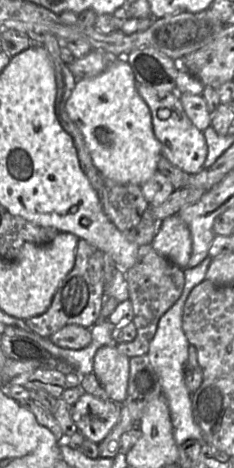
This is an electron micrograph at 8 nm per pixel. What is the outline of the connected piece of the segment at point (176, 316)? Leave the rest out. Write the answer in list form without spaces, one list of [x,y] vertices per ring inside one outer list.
[[[207,256],[199,265],[184,269],[185,283],[183,292],[174,305],[160,318],[147,353],[161,381],[162,394],[165,396],[170,413],[173,438],[178,446],[189,439],[203,440],[202,430],[193,417],[191,393],[184,383],[184,366],[187,361],[190,343],[182,328],[182,314],[184,304],[191,290],[206,279],[206,272],[212,260],[213,257]]]

